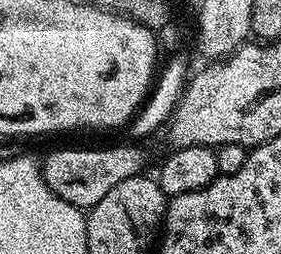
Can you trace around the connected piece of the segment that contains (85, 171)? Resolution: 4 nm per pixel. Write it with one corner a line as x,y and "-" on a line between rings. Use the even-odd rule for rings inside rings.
114,145
100,149
66,147
56,149
48,154
46,159
43,158
42,168
45,184
52,193
56,193
73,207
86,211
102,201
105,194
114,189
120,181
141,174
145,161
143,151
134,145

